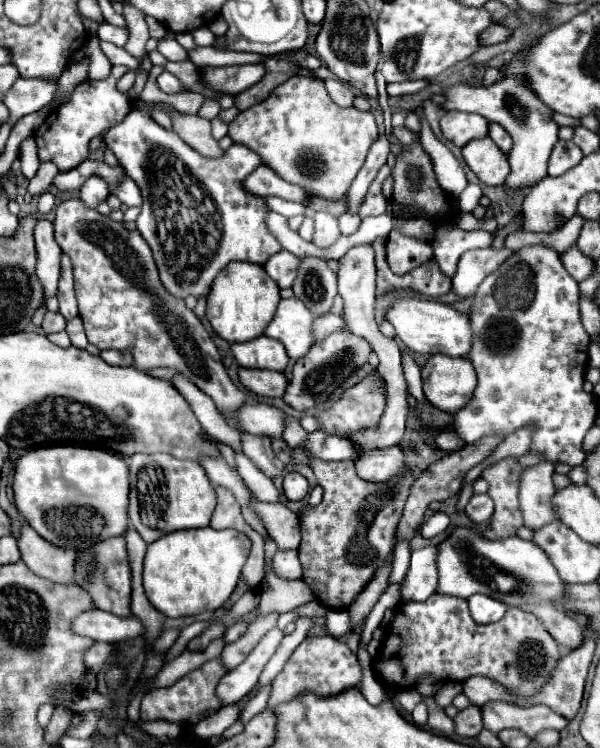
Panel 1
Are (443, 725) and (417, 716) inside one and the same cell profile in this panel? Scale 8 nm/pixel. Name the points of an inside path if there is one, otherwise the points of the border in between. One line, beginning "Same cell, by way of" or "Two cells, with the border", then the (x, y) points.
Two cells, with the border (423, 701), (426, 703), (426, 706), (429, 710), (429, 718), (427, 721), (426, 728)

